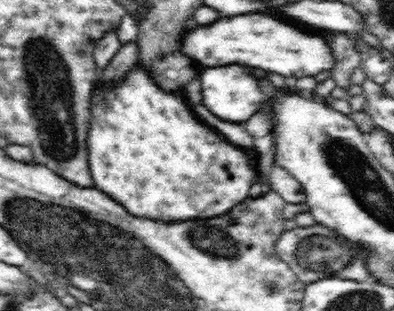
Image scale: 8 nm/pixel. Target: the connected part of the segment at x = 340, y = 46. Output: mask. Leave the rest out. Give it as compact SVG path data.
M334 32L331 41L332 55L336 64L330 72L336 86L345 88L346 91L353 85L350 81L350 74L360 64L361 50L356 47L355 38L350 38L345 32Z

